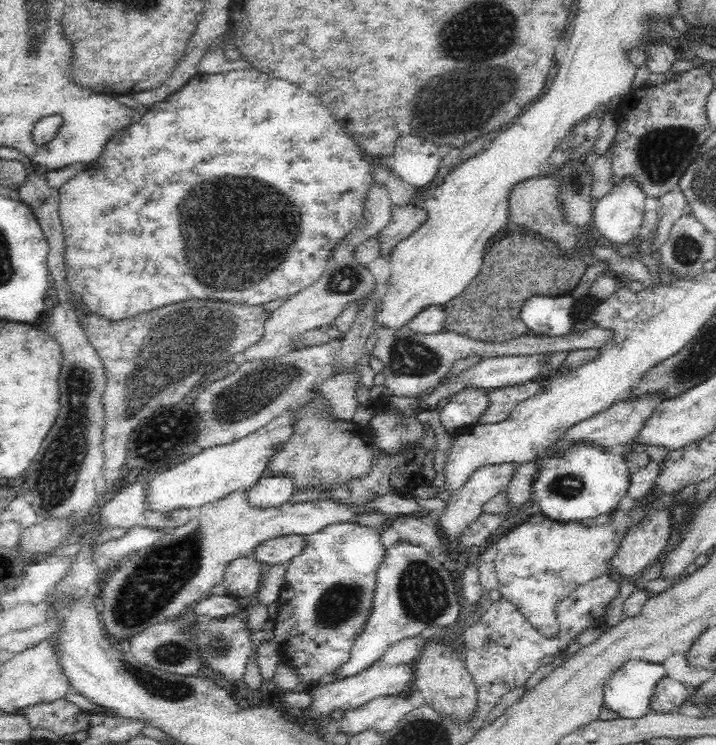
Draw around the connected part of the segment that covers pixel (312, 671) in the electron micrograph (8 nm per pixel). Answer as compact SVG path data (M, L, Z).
M340 522L328 524L314 534L302 536L302 541L304 544L300 554L289 560L285 572L285 582L277 601L279 613L274 618L274 635L279 652L284 652L292 661L292 665L302 675L304 686L310 689L317 685L321 677L331 674L348 661L350 647L370 613L377 570L384 562L387 548L382 543L380 530Z

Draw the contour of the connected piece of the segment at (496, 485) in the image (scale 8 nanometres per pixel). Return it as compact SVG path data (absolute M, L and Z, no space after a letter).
M500 462L500 464L484 464L477 468L464 480L464 484L460 488L450 492L447 496L449 505L446 512L439 519L439 529L449 538L448 541L454 541L459 538L462 528L466 528L466 524L470 520L474 520L481 513L481 506L494 498L496 494L500 494L504 490L504 486L510 482L512 474L517 466L517 463Z

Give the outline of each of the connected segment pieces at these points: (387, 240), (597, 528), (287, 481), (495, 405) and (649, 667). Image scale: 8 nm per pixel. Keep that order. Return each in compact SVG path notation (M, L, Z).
M415 203L396 204L391 206L388 224L376 234L382 256L388 258L391 249L398 242L408 238L412 232L426 220L426 211Z
M638 509L628 512L616 510L613 521L608 525L605 522L592 524L590 526L582 523L557 523L546 518L542 514L532 515L519 526L515 525L509 532L503 534L493 546L496 548L494 558L495 569L498 573L499 589L502 597L508 598L518 607L520 613L534 626L539 635L552 640L559 634L559 623L555 618L554 606L563 600L571 592L572 588L592 580L598 576L607 574L607 563L614 554L620 537L616 532L625 532L625 529L636 520Z
M293 472L267 473L249 490L249 497L254 506L270 508L287 502L295 493Z
M537 379L511 387L489 390L484 412L472 424L466 426L466 428L460 428L460 430L456 430L456 432L450 434L451 446L460 435L470 432L475 426L494 424L506 420L517 404L540 393L542 385L543 382Z
M632 660L622 664L604 685L603 702L624 719L642 718L649 710L649 699L660 680L668 678L664 664L655 664L642 660Z

